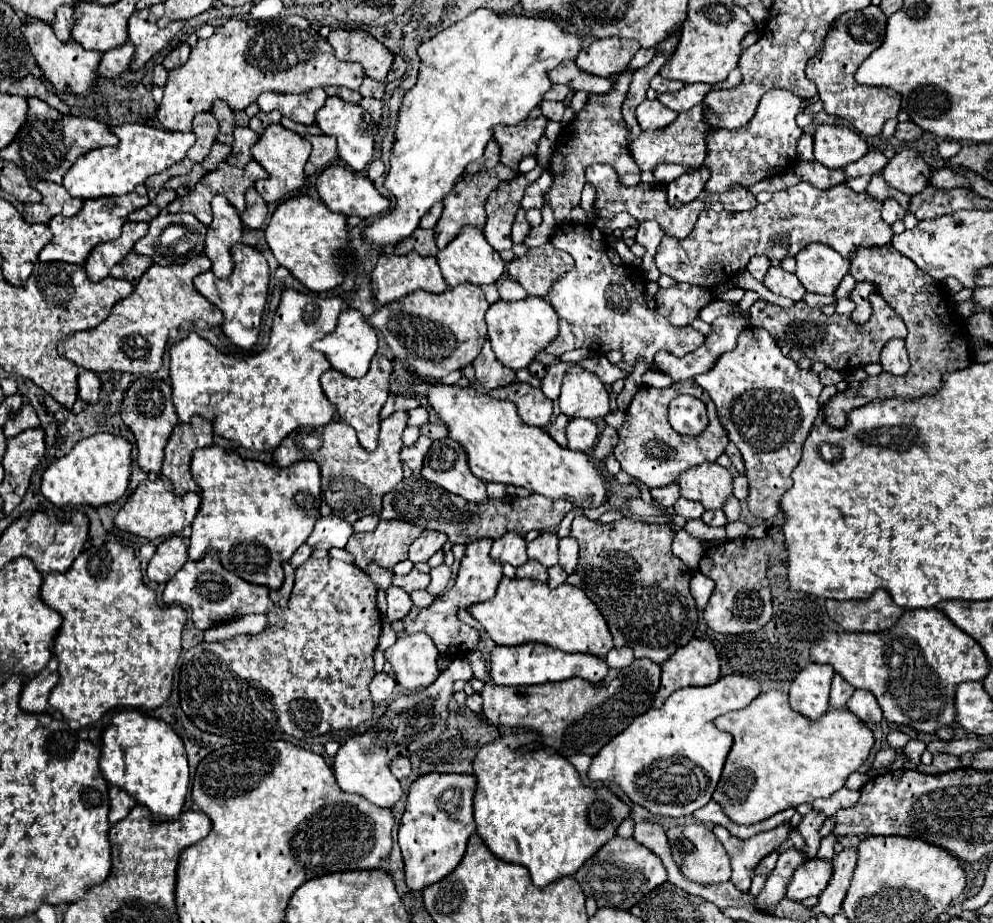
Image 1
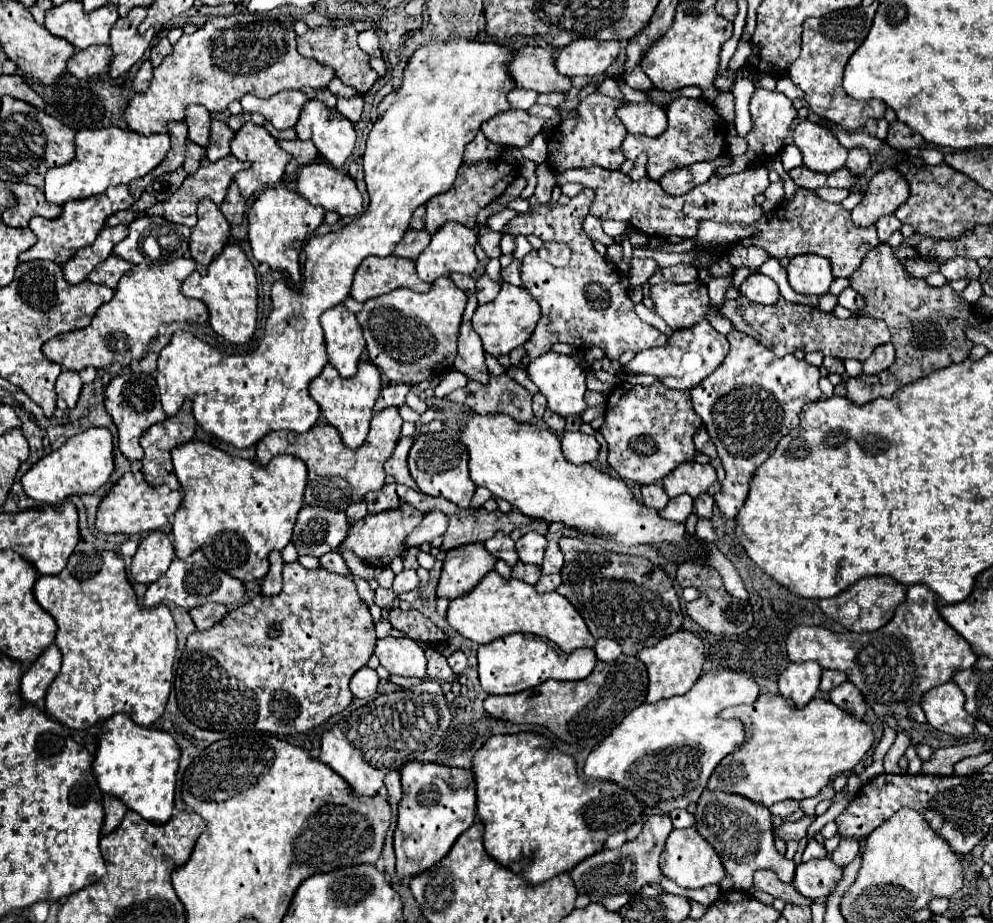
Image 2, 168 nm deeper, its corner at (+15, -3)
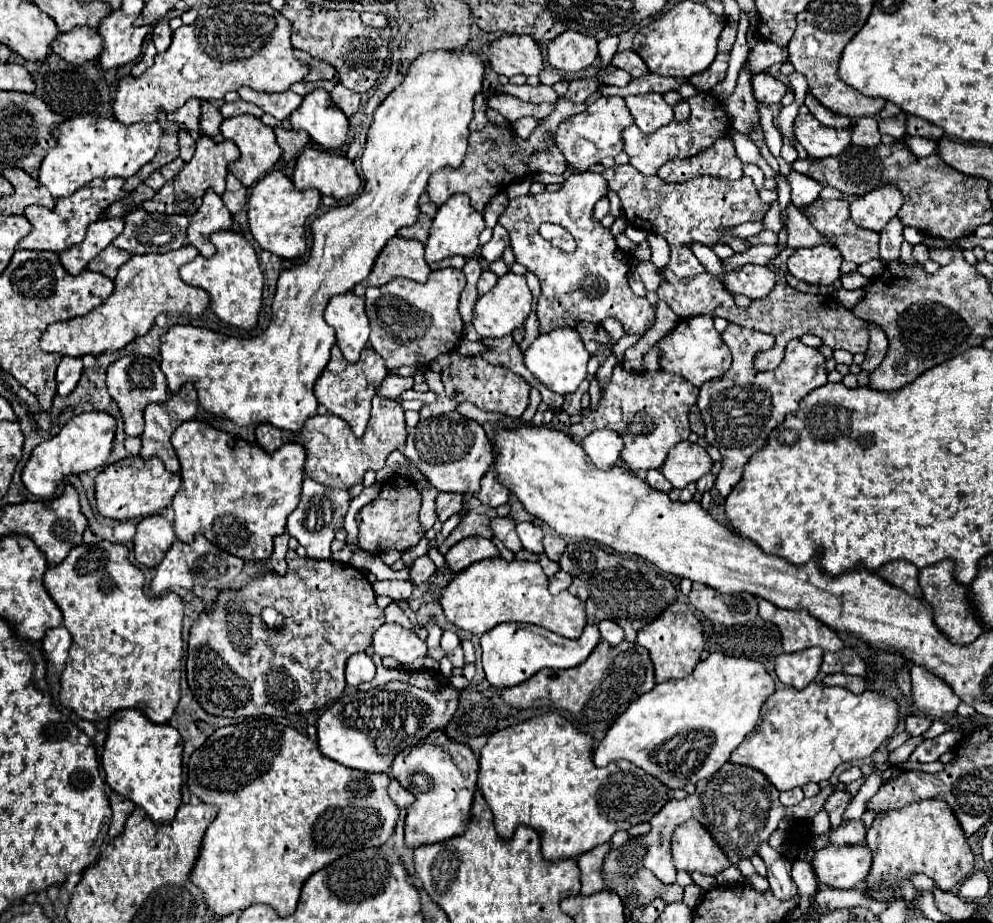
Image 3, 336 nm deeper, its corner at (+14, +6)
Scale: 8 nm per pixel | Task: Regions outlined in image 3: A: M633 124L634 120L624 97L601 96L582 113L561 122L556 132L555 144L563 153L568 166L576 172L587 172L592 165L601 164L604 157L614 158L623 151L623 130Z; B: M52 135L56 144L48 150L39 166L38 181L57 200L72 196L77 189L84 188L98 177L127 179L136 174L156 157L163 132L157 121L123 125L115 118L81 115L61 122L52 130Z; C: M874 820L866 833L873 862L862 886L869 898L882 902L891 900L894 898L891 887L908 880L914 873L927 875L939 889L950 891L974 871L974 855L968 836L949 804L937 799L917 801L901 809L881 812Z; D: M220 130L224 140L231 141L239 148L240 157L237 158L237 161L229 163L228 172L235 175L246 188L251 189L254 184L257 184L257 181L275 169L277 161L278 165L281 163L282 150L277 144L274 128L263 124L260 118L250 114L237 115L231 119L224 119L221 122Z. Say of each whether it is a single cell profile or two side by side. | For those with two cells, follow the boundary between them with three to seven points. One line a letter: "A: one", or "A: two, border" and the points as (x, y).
A: one
B: one
C: one
D: one

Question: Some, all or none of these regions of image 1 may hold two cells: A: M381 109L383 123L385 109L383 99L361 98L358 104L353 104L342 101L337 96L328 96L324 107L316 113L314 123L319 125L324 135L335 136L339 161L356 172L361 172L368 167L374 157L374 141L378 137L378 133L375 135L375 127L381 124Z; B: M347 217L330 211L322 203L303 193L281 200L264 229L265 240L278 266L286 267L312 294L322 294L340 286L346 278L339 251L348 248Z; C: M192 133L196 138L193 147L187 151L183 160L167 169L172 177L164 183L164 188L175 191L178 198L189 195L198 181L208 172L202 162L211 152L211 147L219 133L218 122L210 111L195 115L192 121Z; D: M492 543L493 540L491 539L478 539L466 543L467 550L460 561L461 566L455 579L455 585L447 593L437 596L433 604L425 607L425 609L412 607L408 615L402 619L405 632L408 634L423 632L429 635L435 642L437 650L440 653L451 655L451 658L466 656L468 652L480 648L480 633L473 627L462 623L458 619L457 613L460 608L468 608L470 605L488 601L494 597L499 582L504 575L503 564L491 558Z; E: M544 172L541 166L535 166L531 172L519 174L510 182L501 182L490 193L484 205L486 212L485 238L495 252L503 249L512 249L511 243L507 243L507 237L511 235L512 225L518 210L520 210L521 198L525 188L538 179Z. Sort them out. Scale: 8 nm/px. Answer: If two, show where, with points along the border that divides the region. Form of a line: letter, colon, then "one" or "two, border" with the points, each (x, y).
A: two, border (358, 103), (370, 118), (378, 123)
B: one
C: two, border (201, 163), (197, 162), (184, 174), (172, 177)
D: one
E: one

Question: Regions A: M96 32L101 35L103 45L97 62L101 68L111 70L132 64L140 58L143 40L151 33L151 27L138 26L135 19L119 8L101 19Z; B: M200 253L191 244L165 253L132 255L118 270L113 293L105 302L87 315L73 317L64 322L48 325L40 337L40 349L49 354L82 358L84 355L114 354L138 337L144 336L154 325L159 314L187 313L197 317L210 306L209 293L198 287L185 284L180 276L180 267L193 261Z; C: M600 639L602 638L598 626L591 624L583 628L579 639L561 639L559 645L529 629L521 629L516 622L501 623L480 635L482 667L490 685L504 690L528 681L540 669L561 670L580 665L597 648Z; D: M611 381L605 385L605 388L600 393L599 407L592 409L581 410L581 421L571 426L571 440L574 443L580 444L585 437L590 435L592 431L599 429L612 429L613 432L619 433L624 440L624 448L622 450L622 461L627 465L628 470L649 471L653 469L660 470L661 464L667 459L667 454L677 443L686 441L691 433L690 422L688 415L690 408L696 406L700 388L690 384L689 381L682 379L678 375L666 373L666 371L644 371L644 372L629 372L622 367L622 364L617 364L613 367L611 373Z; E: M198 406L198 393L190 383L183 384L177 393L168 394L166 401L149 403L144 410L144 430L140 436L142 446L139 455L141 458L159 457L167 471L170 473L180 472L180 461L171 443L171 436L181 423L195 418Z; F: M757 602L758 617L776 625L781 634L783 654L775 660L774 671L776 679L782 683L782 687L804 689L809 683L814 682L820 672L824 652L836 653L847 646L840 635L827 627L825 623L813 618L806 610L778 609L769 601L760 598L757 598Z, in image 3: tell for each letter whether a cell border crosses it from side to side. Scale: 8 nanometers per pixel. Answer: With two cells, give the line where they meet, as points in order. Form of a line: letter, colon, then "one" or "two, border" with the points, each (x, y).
A: one
B: one
C: one
D: one
E: one
F: two, border (783, 652), (793, 652), (816, 645), (823, 652)

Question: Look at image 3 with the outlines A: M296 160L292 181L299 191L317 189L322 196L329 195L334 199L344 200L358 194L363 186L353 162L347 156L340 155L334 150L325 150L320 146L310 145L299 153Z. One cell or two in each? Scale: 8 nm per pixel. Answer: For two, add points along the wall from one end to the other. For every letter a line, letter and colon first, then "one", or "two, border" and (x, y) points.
A: one

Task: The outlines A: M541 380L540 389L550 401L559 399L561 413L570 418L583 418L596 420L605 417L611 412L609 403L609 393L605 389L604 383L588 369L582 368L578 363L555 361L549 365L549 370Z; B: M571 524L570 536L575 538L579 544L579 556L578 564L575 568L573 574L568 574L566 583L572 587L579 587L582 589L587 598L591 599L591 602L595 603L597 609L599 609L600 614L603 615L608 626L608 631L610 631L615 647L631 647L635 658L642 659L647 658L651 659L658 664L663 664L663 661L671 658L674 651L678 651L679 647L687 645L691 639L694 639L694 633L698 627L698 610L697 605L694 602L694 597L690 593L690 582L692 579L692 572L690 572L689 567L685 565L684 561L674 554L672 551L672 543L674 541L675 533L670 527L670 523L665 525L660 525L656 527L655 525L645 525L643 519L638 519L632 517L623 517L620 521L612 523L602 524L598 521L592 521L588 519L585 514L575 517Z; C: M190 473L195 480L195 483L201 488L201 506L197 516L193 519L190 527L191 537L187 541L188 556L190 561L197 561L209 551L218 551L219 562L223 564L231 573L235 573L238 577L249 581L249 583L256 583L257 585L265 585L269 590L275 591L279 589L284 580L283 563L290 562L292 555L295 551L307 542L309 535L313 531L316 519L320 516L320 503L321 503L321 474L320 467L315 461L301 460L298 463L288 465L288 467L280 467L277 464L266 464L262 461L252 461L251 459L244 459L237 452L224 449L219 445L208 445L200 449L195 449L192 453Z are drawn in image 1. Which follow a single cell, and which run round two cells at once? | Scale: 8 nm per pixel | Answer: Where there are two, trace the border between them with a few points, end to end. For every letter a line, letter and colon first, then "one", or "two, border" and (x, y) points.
A: two, border (577, 363), (572, 364), (563, 373), (558, 398)
B: one
C: one

